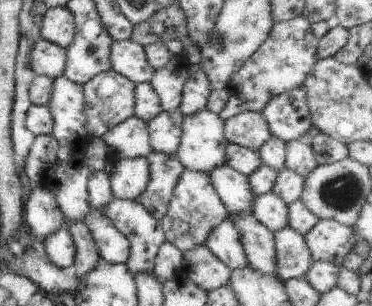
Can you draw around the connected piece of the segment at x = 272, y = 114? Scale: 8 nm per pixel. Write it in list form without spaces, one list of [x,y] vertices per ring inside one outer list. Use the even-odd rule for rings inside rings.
[[[302,87],[272,97],[261,113],[271,134],[285,143],[299,139],[313,128]]]

